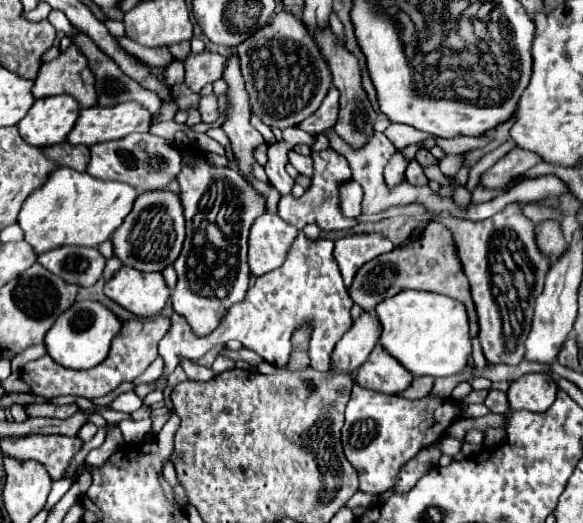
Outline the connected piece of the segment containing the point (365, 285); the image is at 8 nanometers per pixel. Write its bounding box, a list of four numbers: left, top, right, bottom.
[349,220,479,336]

